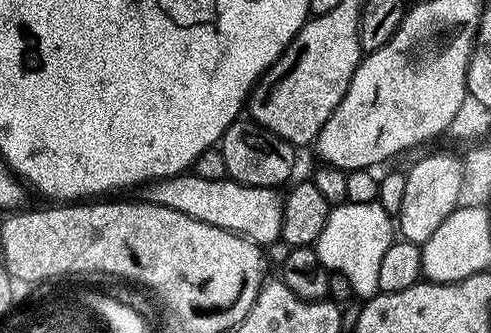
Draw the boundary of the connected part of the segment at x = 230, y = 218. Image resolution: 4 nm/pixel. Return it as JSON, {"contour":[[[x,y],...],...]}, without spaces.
{"contour":[[[196,172],[150,181],[139,190],[140,199],[144,203],[167,206],[188,217],[199,218],[208,225],[219,226],[219,230],[245,236],[258,246],[278,243],[282,239],[284,199],[278,194],[274,188],[249,187],[228,178],[207,179]]]}

